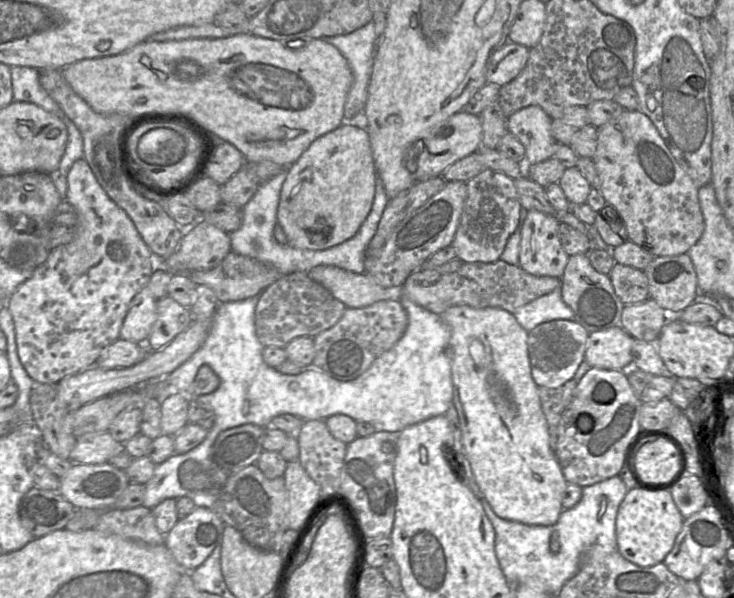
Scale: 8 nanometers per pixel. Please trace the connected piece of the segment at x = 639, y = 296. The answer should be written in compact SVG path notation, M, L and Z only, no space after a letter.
M614 263L609 279L615 294L624 305L641 303L650 298L648 278L643 270Z

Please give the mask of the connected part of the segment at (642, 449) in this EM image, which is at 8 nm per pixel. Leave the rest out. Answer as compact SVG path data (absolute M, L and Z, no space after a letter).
M664 438L641 443L634 454L634 466L641 480L646 483L668 482L679 469L677 448Z

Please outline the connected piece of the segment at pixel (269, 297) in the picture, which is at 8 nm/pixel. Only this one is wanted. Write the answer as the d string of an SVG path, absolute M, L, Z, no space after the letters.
M306 272L282 275L260 295L255 309L256 334L265 346L284 348L300 336L315 337L332 327L341 318L346 306L321 284L310 279Z

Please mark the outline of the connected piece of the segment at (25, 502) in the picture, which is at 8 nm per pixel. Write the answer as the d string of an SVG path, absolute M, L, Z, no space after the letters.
M31 488L21 499L19 517L34 538L65 528L75 507L59 492Z

